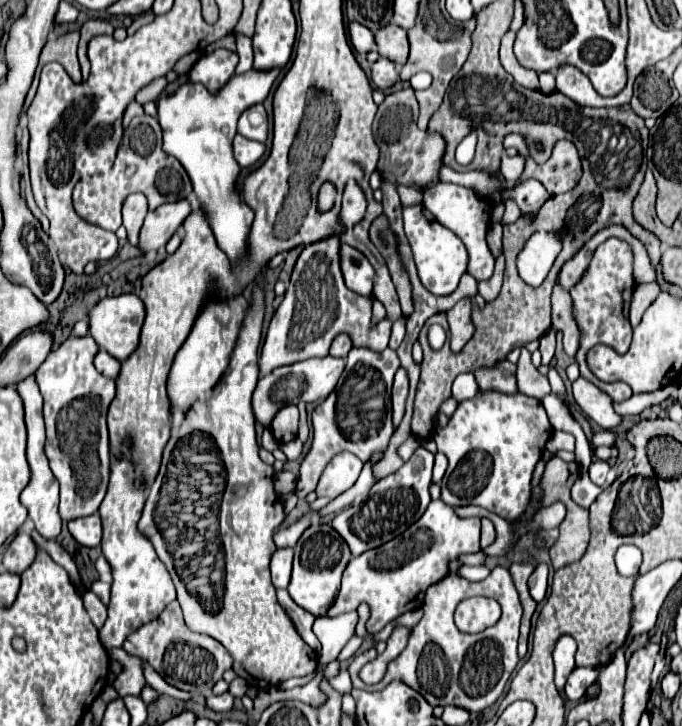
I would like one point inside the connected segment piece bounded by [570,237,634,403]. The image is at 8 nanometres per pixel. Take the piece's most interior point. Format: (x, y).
(601, 297)

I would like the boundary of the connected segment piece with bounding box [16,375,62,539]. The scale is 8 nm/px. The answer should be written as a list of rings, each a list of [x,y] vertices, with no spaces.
[[[34,375],[22,379],[16,385],[16,391],[20,393],[22,401],[24,401],[24,411],[26,411],[26,429],[28,429],[28,463],[32,469],[32,477],[30,483],[26,485],[26,489],[20,493],[20,501],[22,505],[28,509],[28,517],[34,521],[36,531],[44,537],[44,539],[56,539],[60,535],[60,527],[62,527],[62,519],[58,515],[58,481],[54,479],[50,467],[48,467],[48,459],[44,455],[44,419],[42,419],[42,395],[38,391],[38,383],[34,379]]]

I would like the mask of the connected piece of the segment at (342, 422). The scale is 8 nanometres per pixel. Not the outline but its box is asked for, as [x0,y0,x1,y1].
[296,347,398,499]

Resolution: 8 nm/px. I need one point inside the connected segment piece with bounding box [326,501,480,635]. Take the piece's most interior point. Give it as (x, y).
(392, 579)

